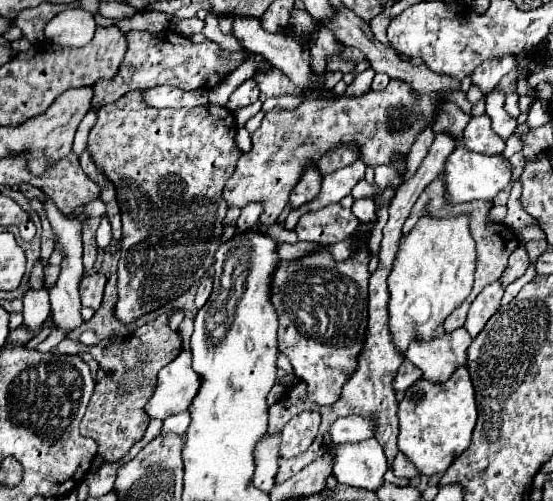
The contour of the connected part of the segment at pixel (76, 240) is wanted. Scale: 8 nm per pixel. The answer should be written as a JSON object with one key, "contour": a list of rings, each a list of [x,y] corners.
{"contour":[[[46,195],[42,201],[48,221],[52,225],[54,231],[54,241],[56,241],[56,249],[62,253],[62,271],[60,277],[56,281],[56,285],[50,289],[50,305],[52,305],[52,317],[54,323],[60,329],[76,329],[82,325],[82,317],[80,317],[80,295],[78,295],[78,285],[82,279],[82,237],[80,237],[80,221],[68,219],[64,217],[58,207],[54,205],[54,201]]]}

